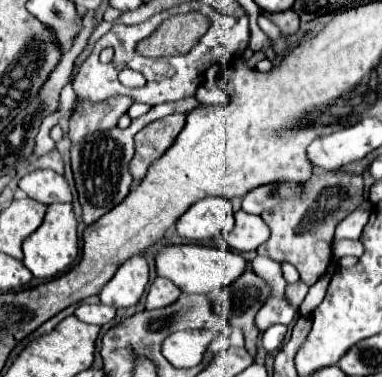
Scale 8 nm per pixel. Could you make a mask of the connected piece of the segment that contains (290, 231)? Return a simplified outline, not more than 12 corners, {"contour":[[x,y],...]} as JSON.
{"contour":[[316,172],[304,200],[262,214],[258,254],[312,286],[336,224],[362,204],[362,176]]}

